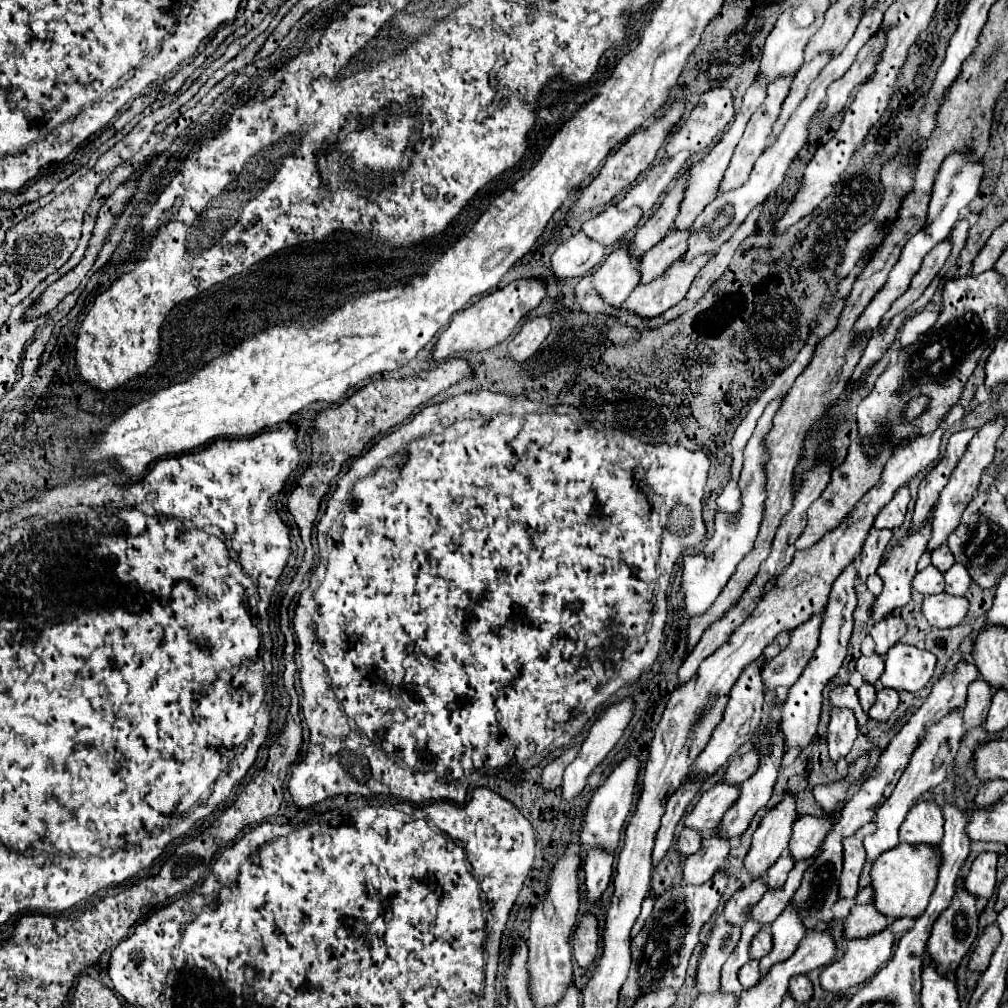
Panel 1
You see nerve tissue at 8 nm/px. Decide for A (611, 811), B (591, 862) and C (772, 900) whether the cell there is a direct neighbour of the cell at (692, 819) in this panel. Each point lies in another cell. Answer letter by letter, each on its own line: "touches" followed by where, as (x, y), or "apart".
A: apart
B: apart
C: apart

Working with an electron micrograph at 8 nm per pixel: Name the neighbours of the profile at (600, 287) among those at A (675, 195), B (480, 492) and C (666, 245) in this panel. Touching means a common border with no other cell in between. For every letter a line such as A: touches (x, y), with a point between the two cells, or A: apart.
A: touches (628, 254)
B: apart
C: touches (638, 272)

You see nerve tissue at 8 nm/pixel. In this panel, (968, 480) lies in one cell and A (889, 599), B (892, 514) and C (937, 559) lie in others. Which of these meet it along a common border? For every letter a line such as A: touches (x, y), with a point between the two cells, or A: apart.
A: touches (928, 534)
B: apart
C: touches (937, 547)

